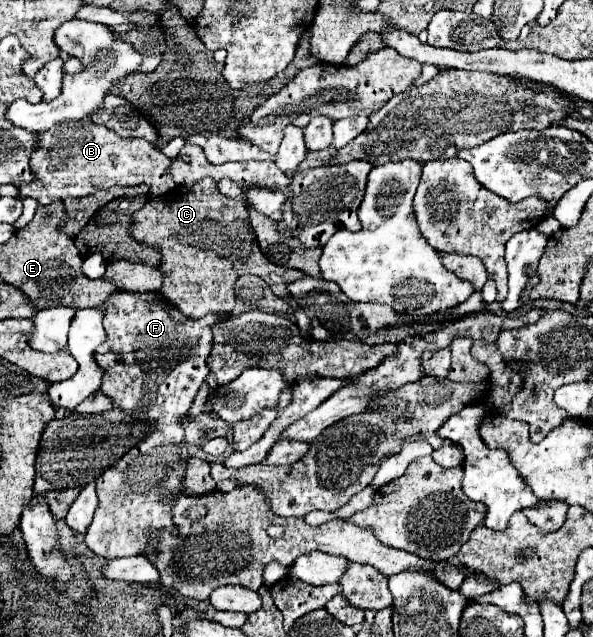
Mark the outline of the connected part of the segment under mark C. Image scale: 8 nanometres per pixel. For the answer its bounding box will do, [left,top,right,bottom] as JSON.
[131,178,305,318]

